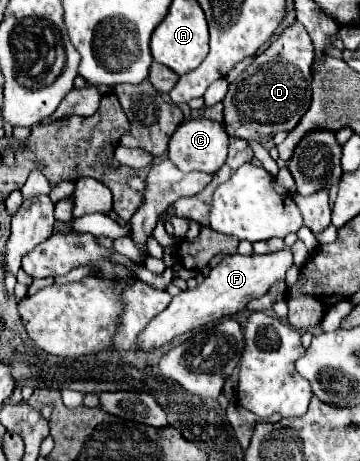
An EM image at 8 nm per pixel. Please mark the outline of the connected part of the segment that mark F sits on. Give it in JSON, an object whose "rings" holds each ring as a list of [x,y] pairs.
{"rings":[[[284,248],[280,252],[272,252],[272,254],[264,254],[264,256],[242,256],[242,254],[234,254],[224,258],[220,264],[216,264],[210,274],[192,290],[184,290],[178,296],[174,296],[174,300],[170,302],[170,306],[160,312],[146,328],[144,334],[140,334],[140,342],[138,346],[142,350],[154,350],[160,348],[162,344],[170,342],[174,336],[194,330],[206,322],[218,320],[222,316],[232,316],[236,312],[240,312],[242,308],[246,308],[246,304],[254,298],[264,296],[272,284],[282,282],[286,278],[288,268],[292,266],[292,250]]]}

